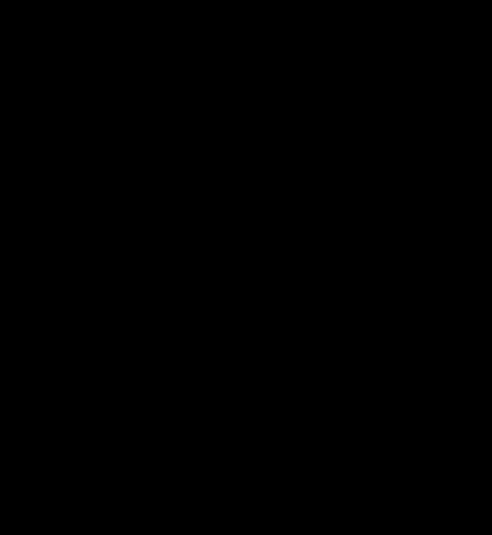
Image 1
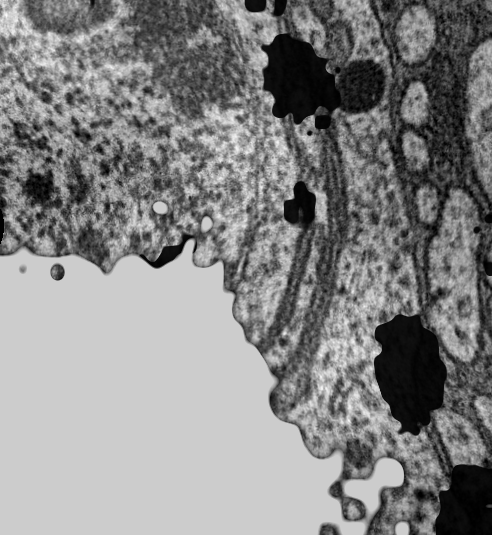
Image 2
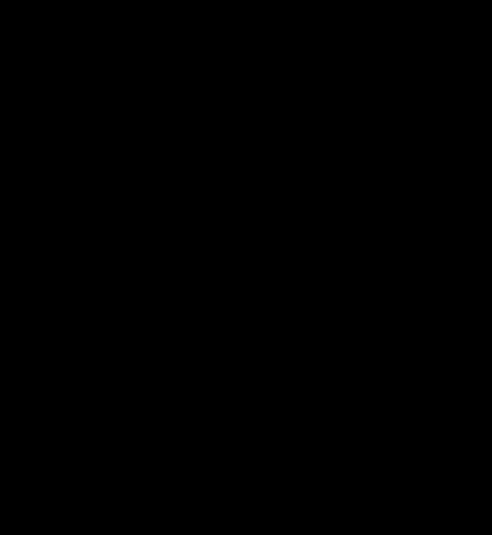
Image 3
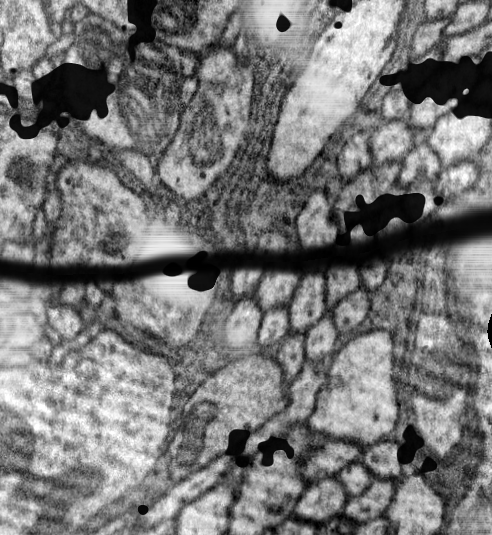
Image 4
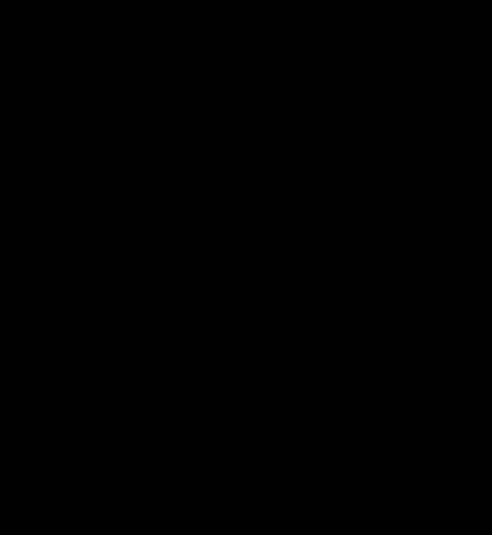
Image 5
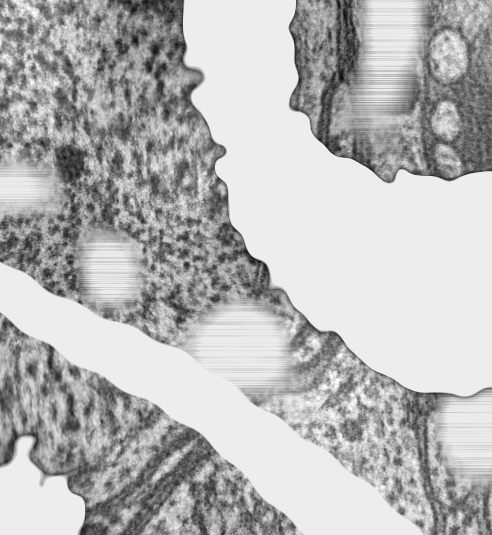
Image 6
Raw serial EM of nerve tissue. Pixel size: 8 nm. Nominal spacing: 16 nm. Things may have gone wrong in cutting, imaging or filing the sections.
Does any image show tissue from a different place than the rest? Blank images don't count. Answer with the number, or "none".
4

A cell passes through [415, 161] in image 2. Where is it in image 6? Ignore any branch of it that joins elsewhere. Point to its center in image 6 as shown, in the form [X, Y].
[450, 166]

